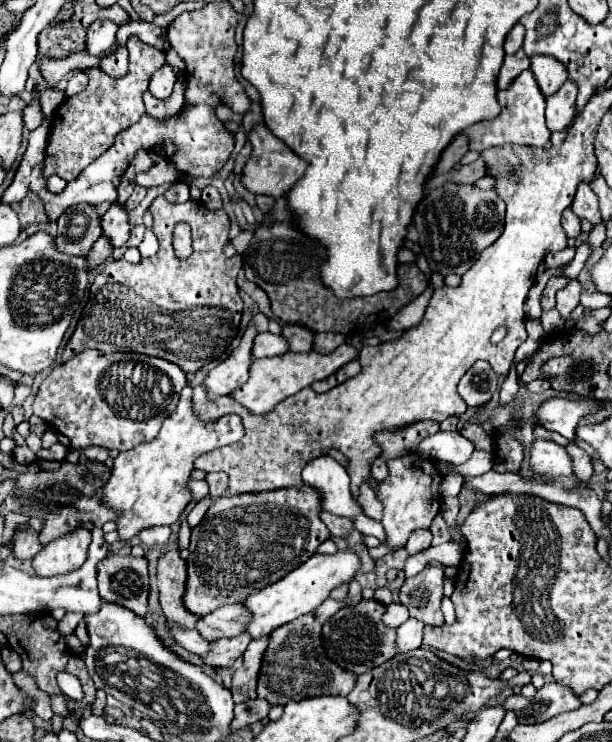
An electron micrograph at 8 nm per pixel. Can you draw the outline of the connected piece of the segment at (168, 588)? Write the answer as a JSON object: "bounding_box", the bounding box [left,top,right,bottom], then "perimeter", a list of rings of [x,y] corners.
{"bounding_box":[158,550,200,628],"perimeter":[[[170,550],[160,558],[158,588],[164,616],[182,628],[196,628],[200,618],[186,612],[186,606],[182,604],[182,596],[186,594],[186,560],[180,558],[178,550]]]}

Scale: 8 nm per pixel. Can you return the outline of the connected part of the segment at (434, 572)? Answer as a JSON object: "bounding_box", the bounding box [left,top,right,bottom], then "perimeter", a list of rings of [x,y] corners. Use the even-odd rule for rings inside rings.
{"bounding_box":[400,568,444,626],"perimeter":[[[424,568],[420,574],[406,578],[400,588],[400,602],[410,610],[412,618],[422,620],[424,624],[438,626],[444,622],[440,612],[442,600],[442,568]]]}

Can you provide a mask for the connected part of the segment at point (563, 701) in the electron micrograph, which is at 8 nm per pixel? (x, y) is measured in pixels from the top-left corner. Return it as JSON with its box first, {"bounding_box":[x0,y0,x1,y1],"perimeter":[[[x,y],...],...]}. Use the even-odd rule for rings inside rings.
{"bounding_box":[518,684,582,724],"perimeter":[[[544,684],[536,692],[534,698],[524,698],[524,710],[518,710],[518,724],[540,724],[550,720],[552,716],[558,716],[568,710],[580,708],[582,702],[570,688],[562,688],[562,684]]]}

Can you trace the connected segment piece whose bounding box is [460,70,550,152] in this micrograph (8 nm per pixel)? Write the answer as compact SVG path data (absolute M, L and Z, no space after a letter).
M524 70L518 78L510 82L510 88L498 90L498 102L502 106L502 112L494 120L482 120L474 126L462 130L470 140L470 150L482 152L486 146L498 146L498 144L530 144L530 146L544 146L550 140L550 130L544 120L544 96L534 80L534 74L530 70Z

